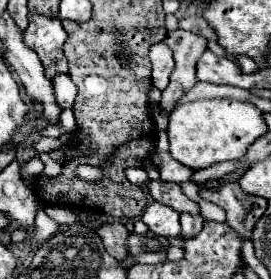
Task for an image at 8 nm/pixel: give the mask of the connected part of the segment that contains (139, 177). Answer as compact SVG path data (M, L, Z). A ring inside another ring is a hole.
M131 167L131 169L127 169L127 171L125 171L125 175L127 175L127 179L129 179L133 185L147 189L149 177L147 177L147 171L145 171L145 169L137 169L137 167Z

